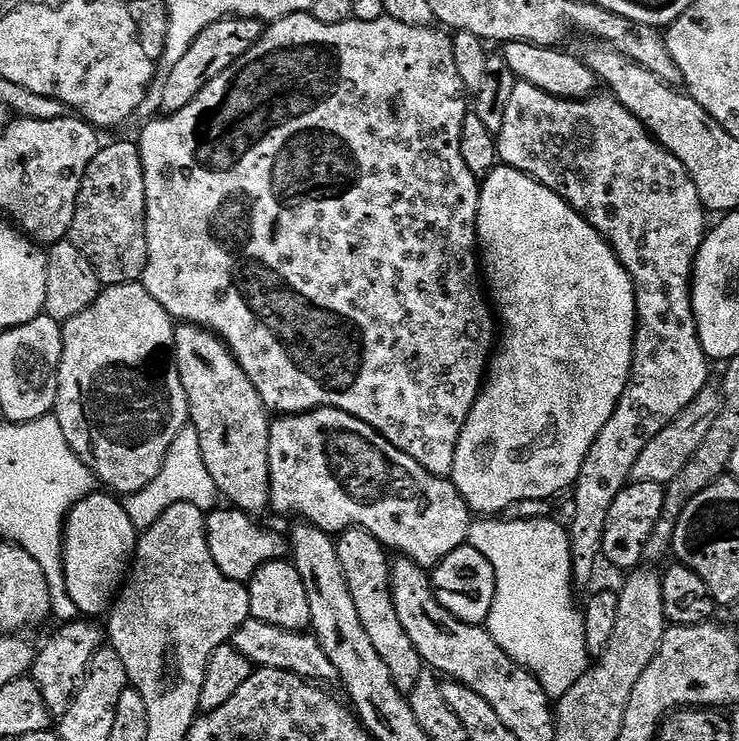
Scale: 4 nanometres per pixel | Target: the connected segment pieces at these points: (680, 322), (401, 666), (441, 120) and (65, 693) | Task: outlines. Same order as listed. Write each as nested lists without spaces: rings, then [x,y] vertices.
[[[518,82],[514,86],[514,95],[510,97],[510,103],[506,106],[506,118],[502,121],[502,130],[496,137],[496,148],[500,151],[499,163],[527,176],[533,176],[539,184],[554,190],[554,194],[561,196],[579,216],[588,220],[590,226],[594,226],[594,230],[598,230],[616,252],[622,266],[630,274],[632,285],[636,291],[636,352],[632,355],[632,373],[628,379],[626,390],[622,390],[622,398],[618,402],[610,422],[606,422],[606,426],[602,426],[602,434],[598,434],[598,438],[594,438],[594,446],[590,446],[590,450],[586,454],[586,462],[582,462],[582,470],[578,474],[574,491],[571,493],[571,496],[573,495],[572,524],[569,523],[567,529],[570,538],[570,554],[572,555],[572,579],[577,585],[588,584],[596,576],[596,563],[601,563],[604,554],[602,538],[606,534],[606,518],[610,515],[610,506],[614,506],[614,498],[618,498],[621,490],[627,488],[632,480],[634,462],[638,462],[638,457],[642,455],[642,450],[646,450],[647,444],[654,442],[654,438],[658,438],[658,434],[662,434],[662,430],[666,430],[666,426],[670,426],[670,422],[674,422],[674,418],[678,418],[678,414],[682,414],[682,410],[686,410],[686,406],[690,406],[690,402],[694,402],[694,398],[698,398],[700,391],[709,387],[710,384],[710,380],[708,380],[710,361],[708,355],[702,350],[702,342],[698,338],[698,326],[692,309],[692,271],[696,265],[696,255],[706,235],[706,227],[704,228],[706,209],[704,203],[698,198],[698,186],[694,186],[686,166],[682,166],[682,162],[678,162],[678,158],[674,158],[674,154],[667,152],[652,137],[652,133],[645,128],[644,123],[638,118],[634,118],[634,114],[630,114],[630,110],[626,110],[626,106],[619,104],[616,97],[611,94],[600,95],[593,94],[583,100],[564,100],[554,94],[546,94],[546,90],[538,90],[538,86]]]
[[[348,528],[339,533],[335,541],[338,559],[342,561],[342,570],[348,575],[348,585],[354,594],[354,607],[362,617],[366,635],[374,645],[374,650],[378,650],[382,662],[386,662],[390,678],[394,678],[394,686],[398,686],[398,690],[405,694],[412,692],[418,678],[426,670],[426,665],[414,642],[410,642],[410,634],[400,628],[398,610],[394,610],[389,553],[378,542],[378,538],[374,538],[374,534],[361,528]]]
[[[295,12],[281,20],[271,21],[265,27],[262,38],[242,54],[218,78],[211,80],[208,85],[190,102],[190,106],[182,106],[182,110],[152,118],[140,132],[138,147],[142,158],[142,170],[146,178],[146,238],[148,239],[148,261],[142,281],[144,289],[162,306],[173,321],[185,324],[197,324],[200,328],[211,328],[234,354],[234,358],[246,370],[246,378],[254,382],[254,390],[262,398],[264,407],[272,414],[293,416],[299,412],[309,412],[315,408],[337,408],[346,414],[354,414],[362,422],[366,422],[382,438],[386,438],[402,454],[410,454],[414,462],[418,462],[430,474],[435,476],[451,477],[454,466],[456,443],[462,434],[462,426],[466,426],[466,418],[478,398],[481,387],[486,379],[486,369],[494,351],[494,312],[486,299],[485,289],[482,287],[482,268],[478,263],[478,237],[476,235],[476,219],[480,205],[480,184],[474,174],[470,172],[466,162],[462,160],[462,122],[468,117],[470,100],[462,86],[462,77],[458,75],[458,66],[454,62],[454,46],[452,36],[447,31],[436,26],[410,26],[391,18],[378,22],[358,22],[351,19],[338,26],[326,26],[326,22],[318,22],[306,12]]]
[[[77,618],[71,622],[60,626],[60,629],[49,638],[43,645],[39,645],[36,653],[36,662],[32,665],[30,673],[31,679],[35,680],[38,690],[42,692],[42,698],[46,702],[46,706],[51,710],[53,717],[59,718],[66,714],[66,710],[70,710],[70,702],[74,702],[76,691],[83,684],[90,662],[94,658],[94,654],[105,643],[106,636],[102,631],[101,625],[93,622],[88,618]]]

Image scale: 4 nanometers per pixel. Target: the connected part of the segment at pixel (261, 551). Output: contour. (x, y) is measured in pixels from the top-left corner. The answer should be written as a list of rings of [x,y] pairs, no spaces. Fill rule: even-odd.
[[[220,506],[207,513],[206,538],[210,542],[210,554],[218,565],[218,570],[234,582],[247,585],[249,580],[266,562],[283,560],[289,555],[290,544],[276,532],[263,528],[246,512],[240,512],[231,506]],[[224,507],[224,508],[223,508]]]

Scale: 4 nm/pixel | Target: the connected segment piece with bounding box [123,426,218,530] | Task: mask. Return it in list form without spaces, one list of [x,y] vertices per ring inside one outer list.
[[[191,426],[183,428],[174,438],[170,450],[164,459],[162,470],[150,486],[146,486],[140,492],[135,492],[133,496],[127,497],[123,501],[126,514],[132,516],[132,521],[137,530],[143,530],[154,526],[170,506],[178,502],[190,502],[197,504],[199,508],[212,510],[217,507],[218,493],[214,486],[214,478],[210,478],[210,470],[206,470],[206,462],[202,462],[202,442],[198,430]]]

